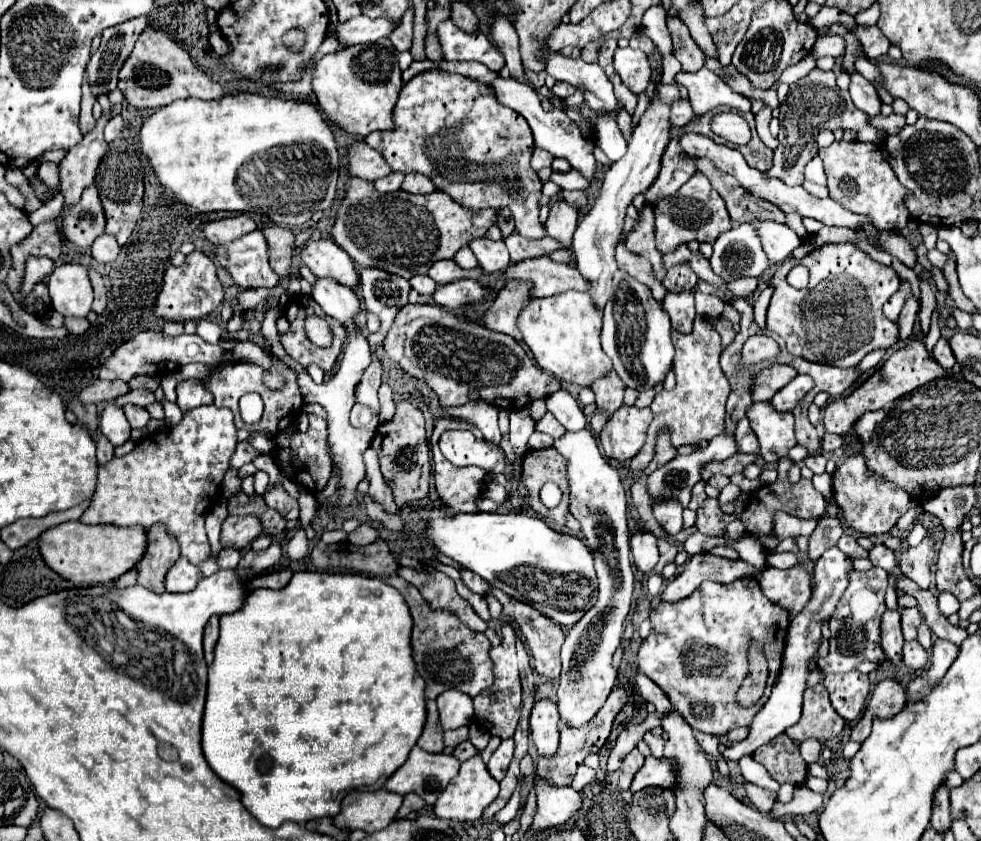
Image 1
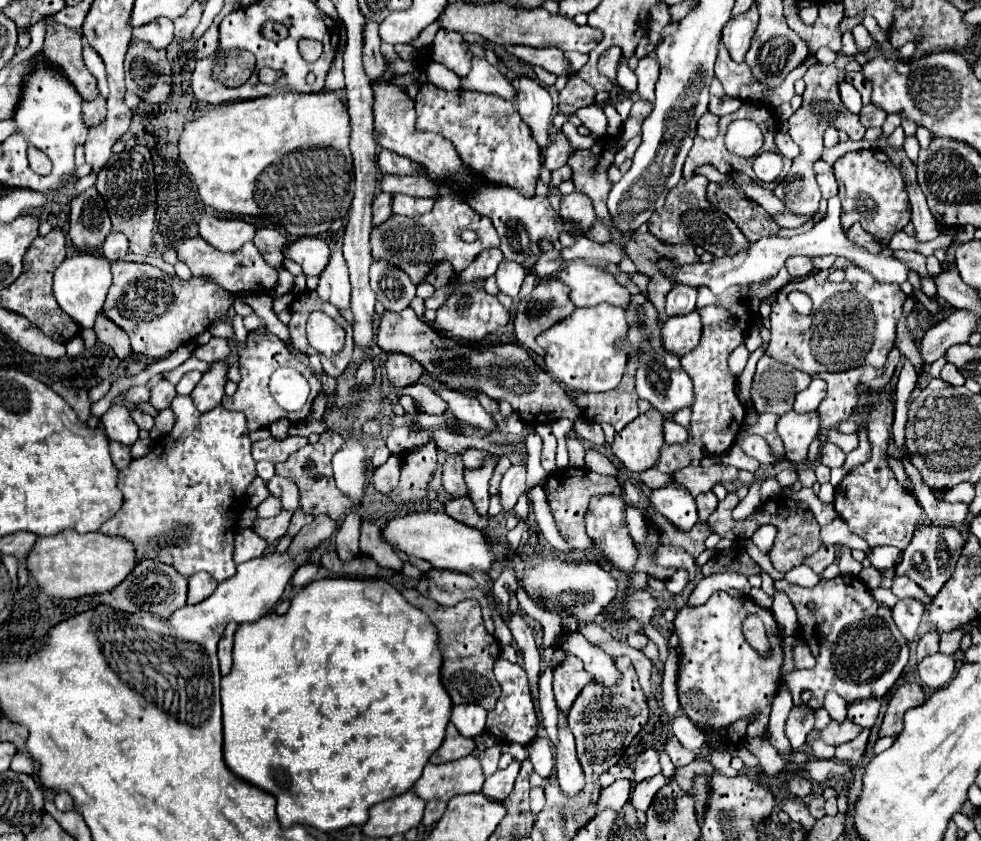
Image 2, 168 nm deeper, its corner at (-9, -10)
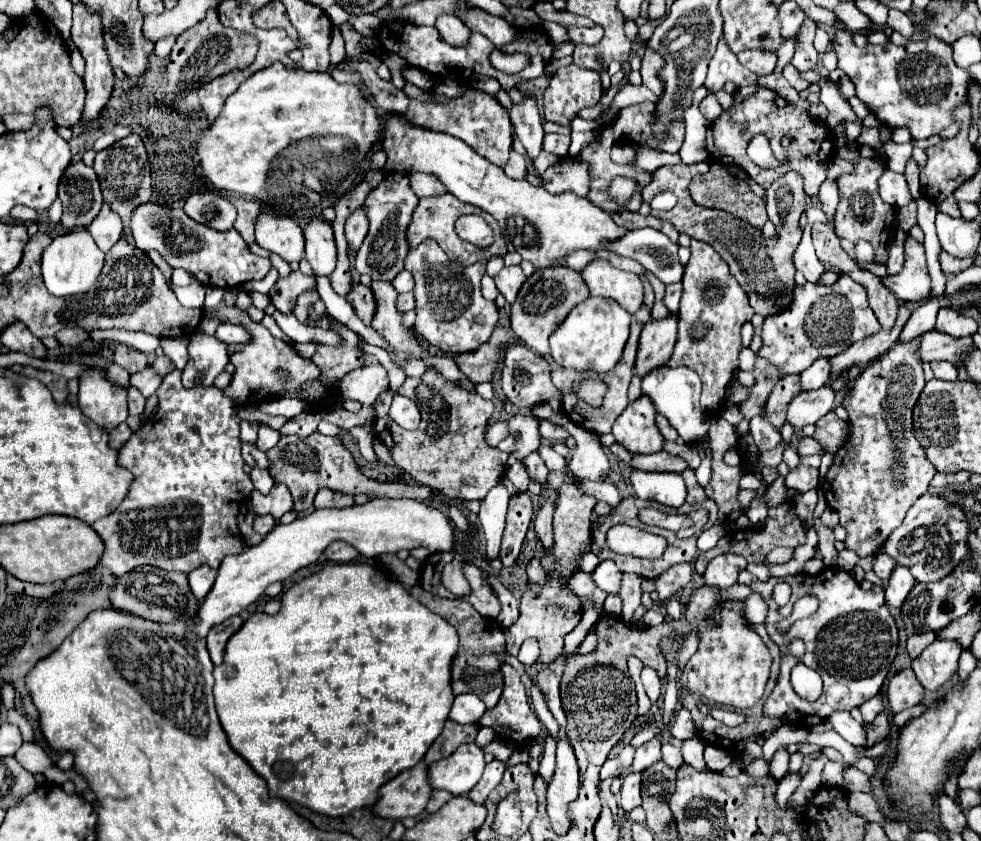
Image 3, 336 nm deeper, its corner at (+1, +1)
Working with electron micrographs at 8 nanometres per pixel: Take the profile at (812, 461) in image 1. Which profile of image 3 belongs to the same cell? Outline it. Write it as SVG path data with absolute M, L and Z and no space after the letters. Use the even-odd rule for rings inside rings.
M799 465L793 471L789 471L789 475L785 477L785 485L797 491L809 491L813 487L819 485L819 471L815 467L805 467Z

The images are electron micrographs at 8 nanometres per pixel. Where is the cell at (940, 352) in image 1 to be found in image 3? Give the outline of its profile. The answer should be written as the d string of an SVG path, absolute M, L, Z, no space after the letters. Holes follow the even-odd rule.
M933 361L931 369L933 369L937 379L943 379L943 381L955 381L957 379L957 369L953 365L947 365L947 361Z

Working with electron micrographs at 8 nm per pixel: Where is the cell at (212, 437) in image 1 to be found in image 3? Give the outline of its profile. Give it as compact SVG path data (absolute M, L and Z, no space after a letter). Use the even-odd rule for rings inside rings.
M181 371L169 373L157 389L157 415L145 421L145 425L131 435L131 439L119 449L119 465L133 473L133 481L127 497L107 517L93 523L93 529L105 543L105 555L101 565L115 575L123 575L137 565L155 565L165 571L189 573L199 565L219 567L223 557L243 551L241 533L237 529L237 513L241 501L251 495L253 483L243 471L245 461L241 457L239 439L239 415L231 399L223 397L217 387L185 389L181 385Z

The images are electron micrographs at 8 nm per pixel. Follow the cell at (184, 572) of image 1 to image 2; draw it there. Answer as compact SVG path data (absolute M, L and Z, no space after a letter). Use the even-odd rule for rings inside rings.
M197 572L195 576L189 578L189 598L187 604L199 604L205 598L209 598L215 588L217 588L217 580L213 580L207 572Z

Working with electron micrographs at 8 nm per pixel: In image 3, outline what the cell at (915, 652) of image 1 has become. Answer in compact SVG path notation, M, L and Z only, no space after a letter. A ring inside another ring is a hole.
M943 639L933 641L911 663L911 667L913 667L919 683L925 689L929 689L929 691L939 689L955 673L961 649L963 647L959 643L955 643L955 641L943 641Z

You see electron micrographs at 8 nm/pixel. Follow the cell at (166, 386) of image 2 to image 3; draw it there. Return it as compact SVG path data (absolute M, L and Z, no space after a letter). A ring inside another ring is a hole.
M161 355L161 357L157 357L157 359L151 363L151 369L153 369L159 377L165 377L165 375L171 373L175 367L173 367L173 363L171 363L165 355Z

